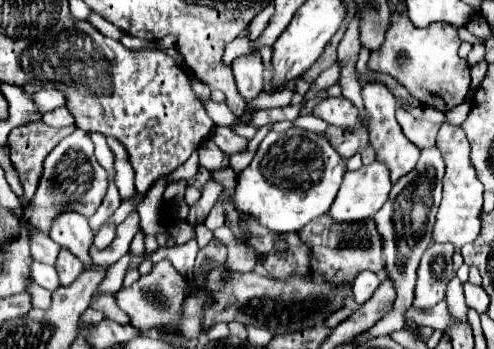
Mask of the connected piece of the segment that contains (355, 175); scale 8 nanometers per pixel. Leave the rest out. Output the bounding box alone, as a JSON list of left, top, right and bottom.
[329,160,393,222]

